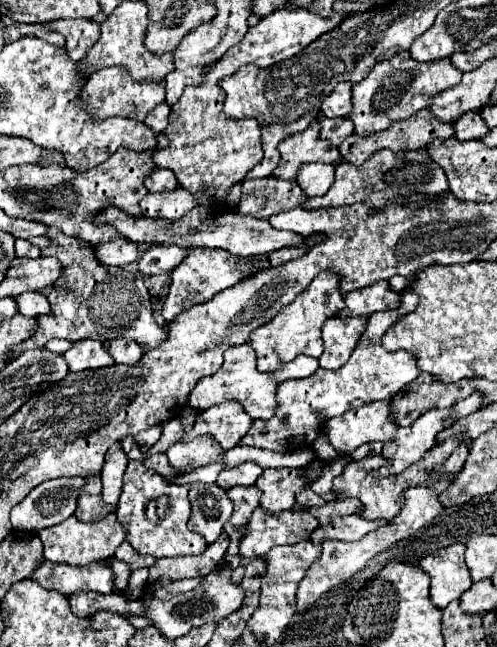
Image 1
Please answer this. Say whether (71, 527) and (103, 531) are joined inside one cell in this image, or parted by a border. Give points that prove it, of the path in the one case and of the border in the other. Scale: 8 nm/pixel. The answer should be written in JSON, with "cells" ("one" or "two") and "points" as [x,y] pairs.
{"cells":"one","points":[[87,530]]}

